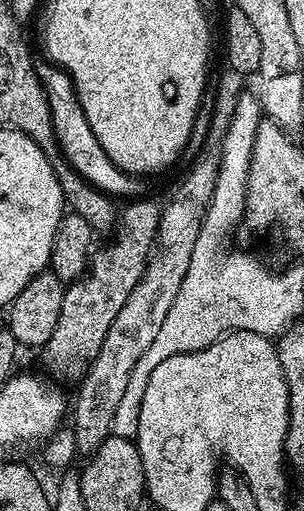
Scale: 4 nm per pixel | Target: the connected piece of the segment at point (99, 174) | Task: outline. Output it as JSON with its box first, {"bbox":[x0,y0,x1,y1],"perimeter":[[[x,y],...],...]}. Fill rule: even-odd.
{"bbox":[36,62,134,198],"perimeter":[[[52,62],[38,63],[36,65],[37,76],[41,79],[41,89],[45,92],[45,98],[49,103],[49,114],[53,124],[53,137],[57,140],[60,155],[76,170],[77,175],[104,192],[110,198],[118,198],[128,190],[134,179],[124,172],[120,172],[115,164],[107,158],[103,146],[99,146],[99,138],[91,130],[87,118],[83,114],[83,106],[79,102],[77,92],[73,88],[73,80],[63,68],[58,68]]]}

